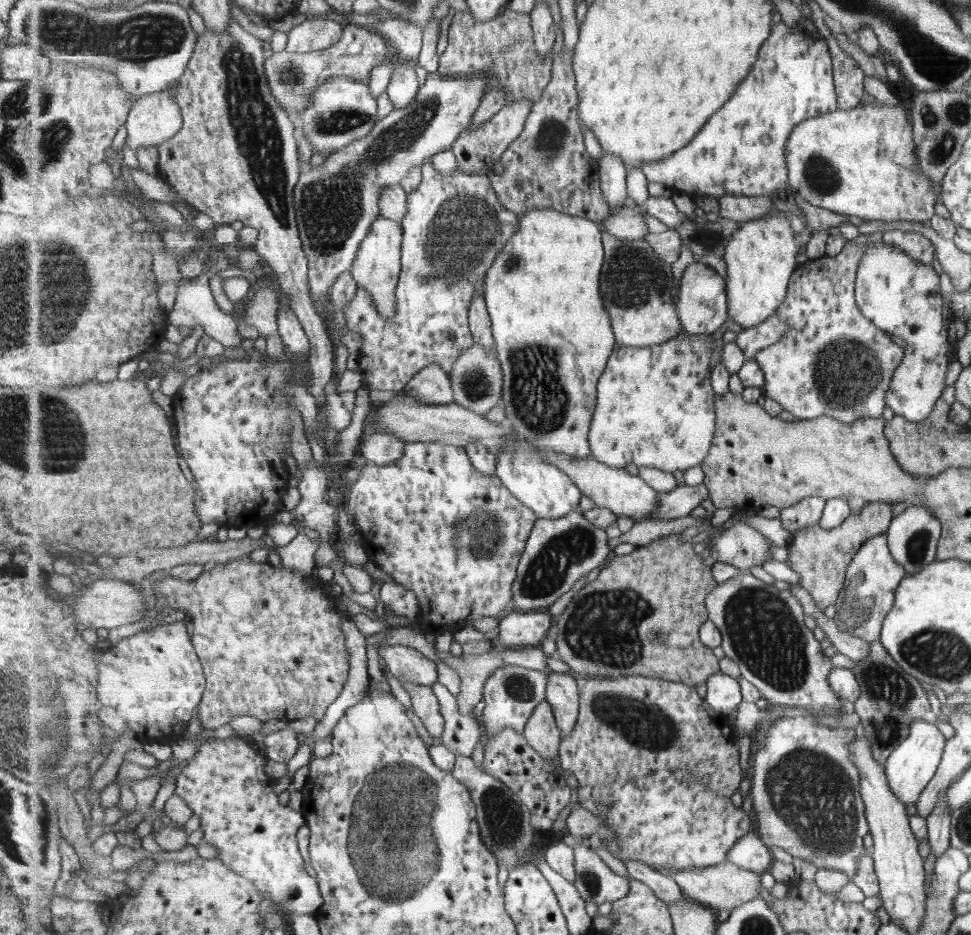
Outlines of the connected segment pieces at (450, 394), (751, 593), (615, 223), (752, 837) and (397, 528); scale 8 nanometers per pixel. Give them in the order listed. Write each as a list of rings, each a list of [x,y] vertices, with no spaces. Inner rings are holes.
[[[433,363],[420,370],[400,392],[430,405],[451,405],[456,402],[452,379],[440,364]]]
[[[741,572],[737,576],[719,584],[705,600],[705,608],[709,612],[709,620],[717,624],[723,634],[722,649],[725,656],[735,660],[740,666],[742,675],[752,682],[769,703],[792,706],[803,706],[811,710],[822,710],[825,715],[842,714],[839,698],[832,689],[829,675],[834,670],[830,658],[823,654],[821,641],[815,638],[813,630],[805,624],[805,608],[799,599],[788,590],[779,590],[775,584],[765,584],[757,576],[749,572]]]
[[[645,205],[636,208],[623,208],[623,210],[609,215],[604,220],[604,227],[609,234],[627,241],[644,239],[650,232],[646,225]]]
[[[756,832],[746,834],[735,844],[728,854],[727,862],[733,862],[741,868],[747,868],[759,875],[769,873],[773,864],[773,854]]]
[[[415,442],[409,443],[405,447],[405,454],[394,463],[385,466],[367,463],[361,469],[358,479],[352,483],[344,499],[348,513],[356,520],[359,534],[363,540],[363,548],[370,553],[370,565],[375,571],[385,579],[390,579],[405,588],[412,589],[419,599],[421,614],[418,619],[420,630],[423,633],[437,635],[444,631],[453,632],[457,627],[471,626],[473,622],[487,617],[504,614],[505,616],[513,613],[513,583],[518,575],[521,555],[526,549],[532,530],[535,528],[538,516],[536,511],[529,508],[521,499],[504,485],[504,482],[495,474],[487,475],[482,473],[473,463],[464,446],[448,444],[447,442]]]

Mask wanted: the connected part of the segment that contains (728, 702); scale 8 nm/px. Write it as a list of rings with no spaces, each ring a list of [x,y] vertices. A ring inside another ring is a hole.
[[[719,672],[708,678],[708,695],[704,698],[711,710],[726,715],[738,710],[743,702],[739,679]]]

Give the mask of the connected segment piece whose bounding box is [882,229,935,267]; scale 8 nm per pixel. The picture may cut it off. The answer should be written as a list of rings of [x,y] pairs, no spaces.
[[[887,230],[882,233],[882,240],[885,244],[893,245],[899,251],[905,252],[909,258],[916,259],[917,262],[934,267],[934,249],[931,242],[922,236],[921,233],[901,230]]]

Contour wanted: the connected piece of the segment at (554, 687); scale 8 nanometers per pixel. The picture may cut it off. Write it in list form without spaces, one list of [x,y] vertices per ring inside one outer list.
[[[549,671],[549,686],[546,700],[552,704],[556,724],[563,738],[576,730],[581,708],[581,679],[572,673]]]

